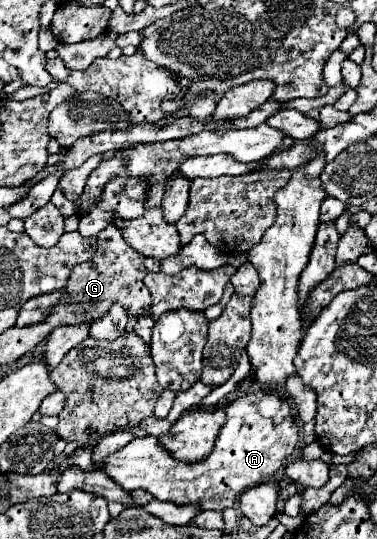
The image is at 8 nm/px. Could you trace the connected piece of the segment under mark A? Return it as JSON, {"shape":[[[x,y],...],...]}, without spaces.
{"shape":[[[258,390],[258,392],[246,394],[242,402],[240,402],[240,398],[238,398],[238,402],[230,402],[224,410],[226,410],[226,424],[222,426],[212,452],[204,460],[182,462],[182,460],[170,456],[170,452],[166,452],[166,448],[162,448],[158,438],[140,436],[140,438],[134,438],[130,444],[126,444],[126,448],[120,448],[116,454],[106,456],[104,472],[114,482],[118,482],[124,490],[132,492],[136,488],[142,488],[160,502],[172,502],[176,506],[196,504],[196,506],[200,506],[200,512],[204,512],[204,510],[222,512],[224,508],[234,508],[234,504],[236,504],[238,496],[242,496],[242,492],[246,492],[248,488],[254,488],[258,484],[264,484],[284,466],[284,462],[294,452],[294,446],[298,442],[298,426],[294,426],[294,420],[292,420],[294,416],[290,412],[290,404],[280,402],[278,392]]]}

